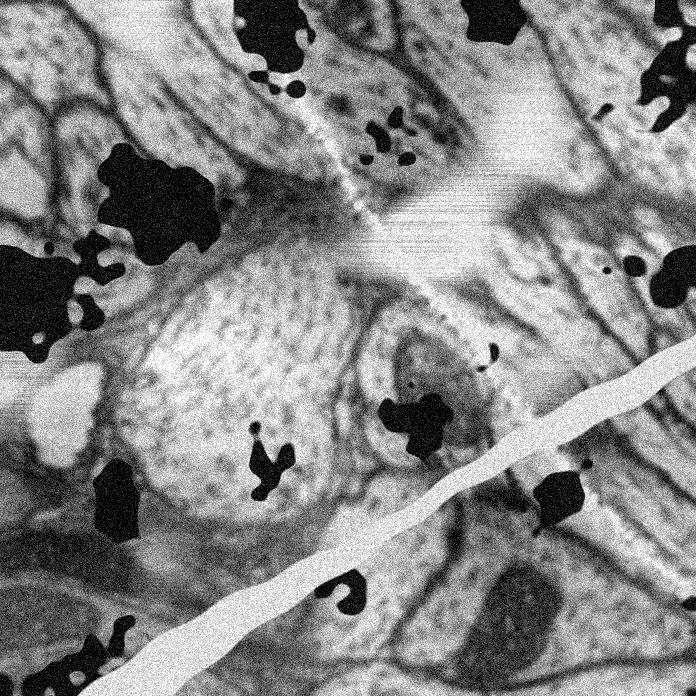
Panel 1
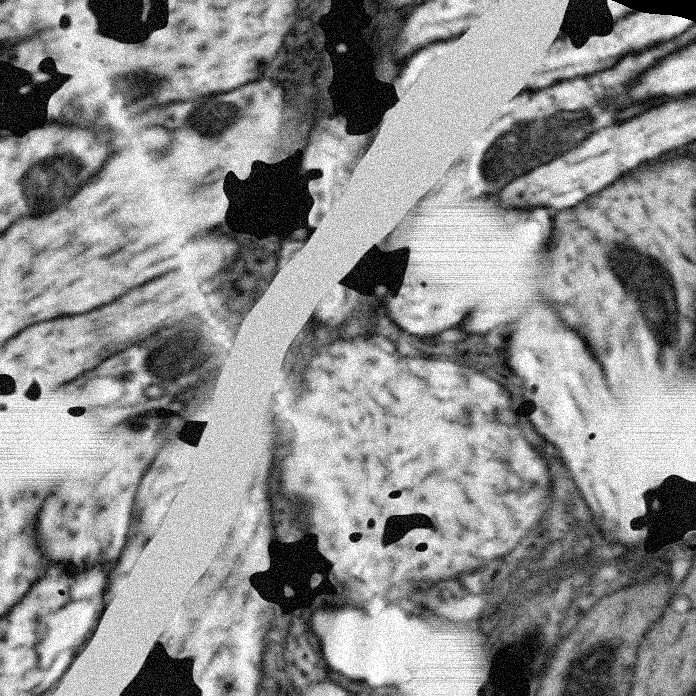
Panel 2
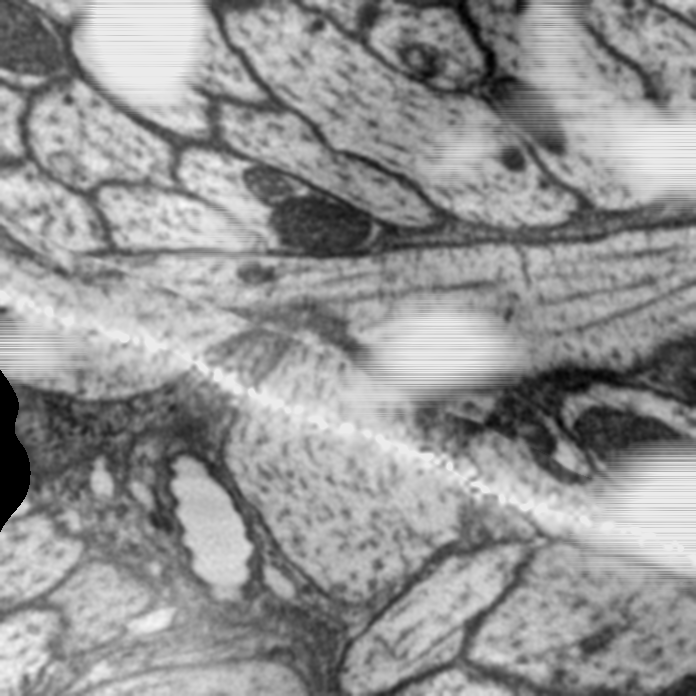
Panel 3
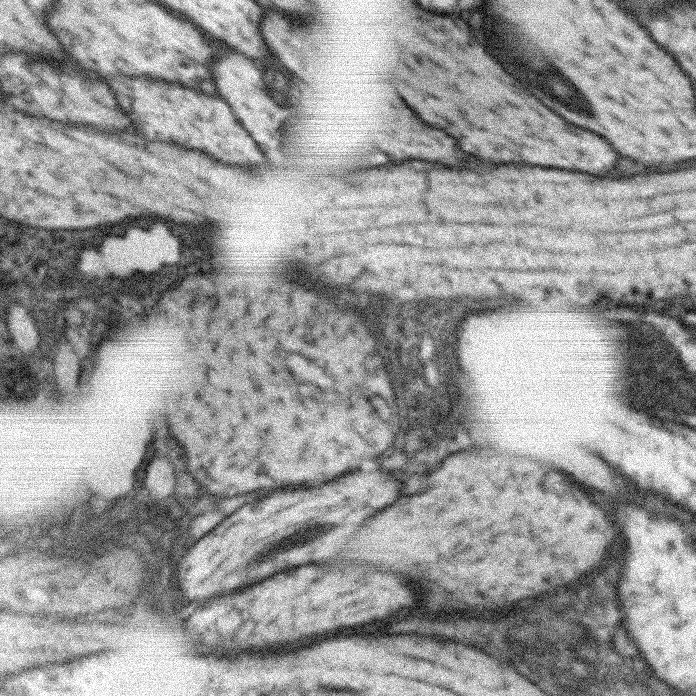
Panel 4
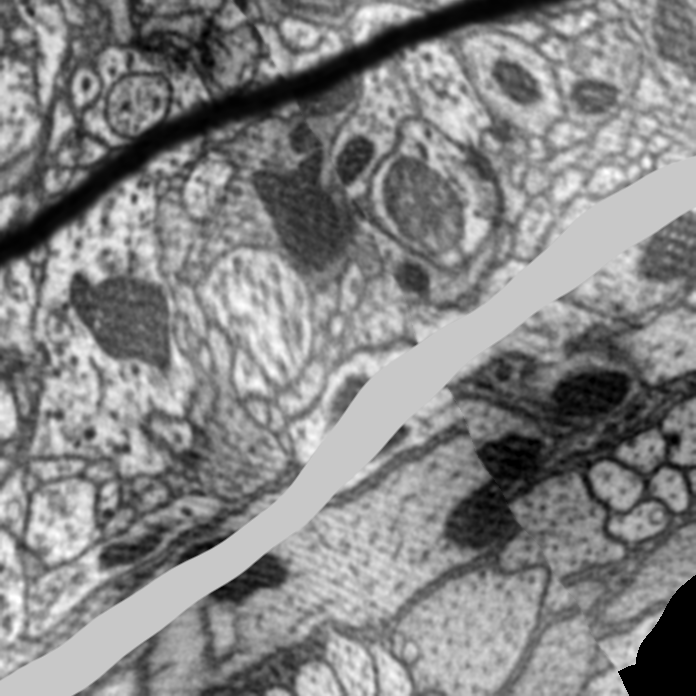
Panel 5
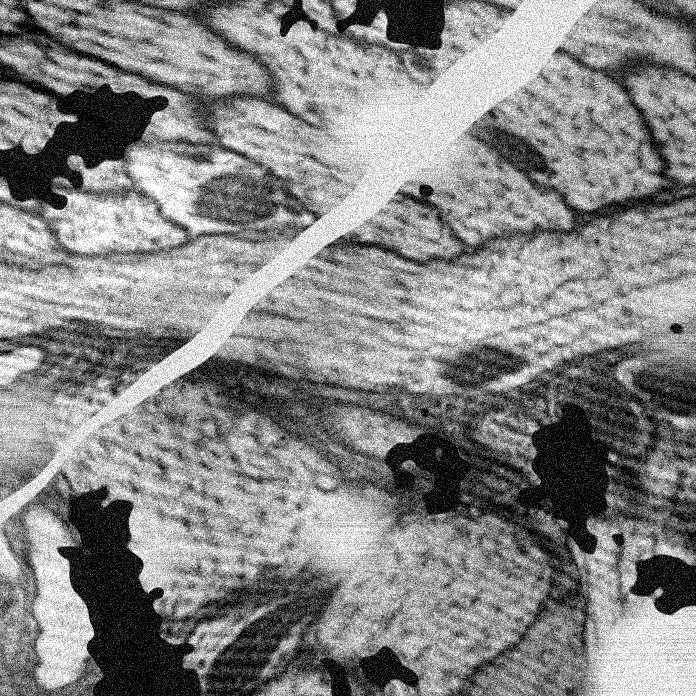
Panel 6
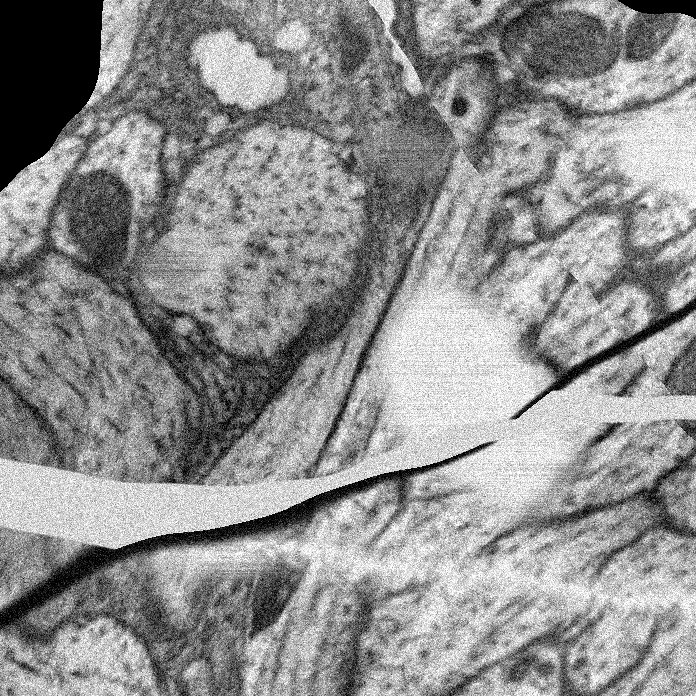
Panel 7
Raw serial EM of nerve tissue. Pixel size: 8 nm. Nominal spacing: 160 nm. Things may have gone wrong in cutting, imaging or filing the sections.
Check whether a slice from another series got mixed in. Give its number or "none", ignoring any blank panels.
5

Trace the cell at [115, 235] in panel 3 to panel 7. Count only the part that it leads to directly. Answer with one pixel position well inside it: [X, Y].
[505, 311]

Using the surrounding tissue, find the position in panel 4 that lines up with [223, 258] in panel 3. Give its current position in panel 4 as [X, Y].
[224, 155]

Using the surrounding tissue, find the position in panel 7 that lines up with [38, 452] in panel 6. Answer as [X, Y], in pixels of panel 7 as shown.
[337, 131]

